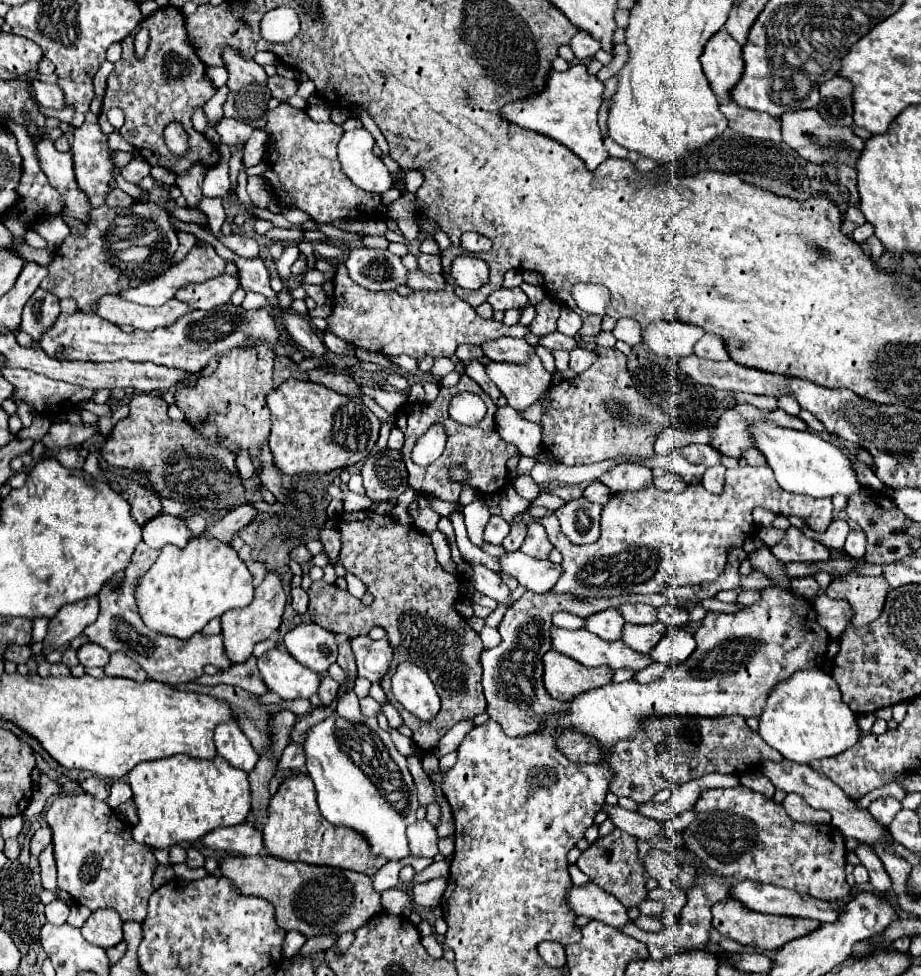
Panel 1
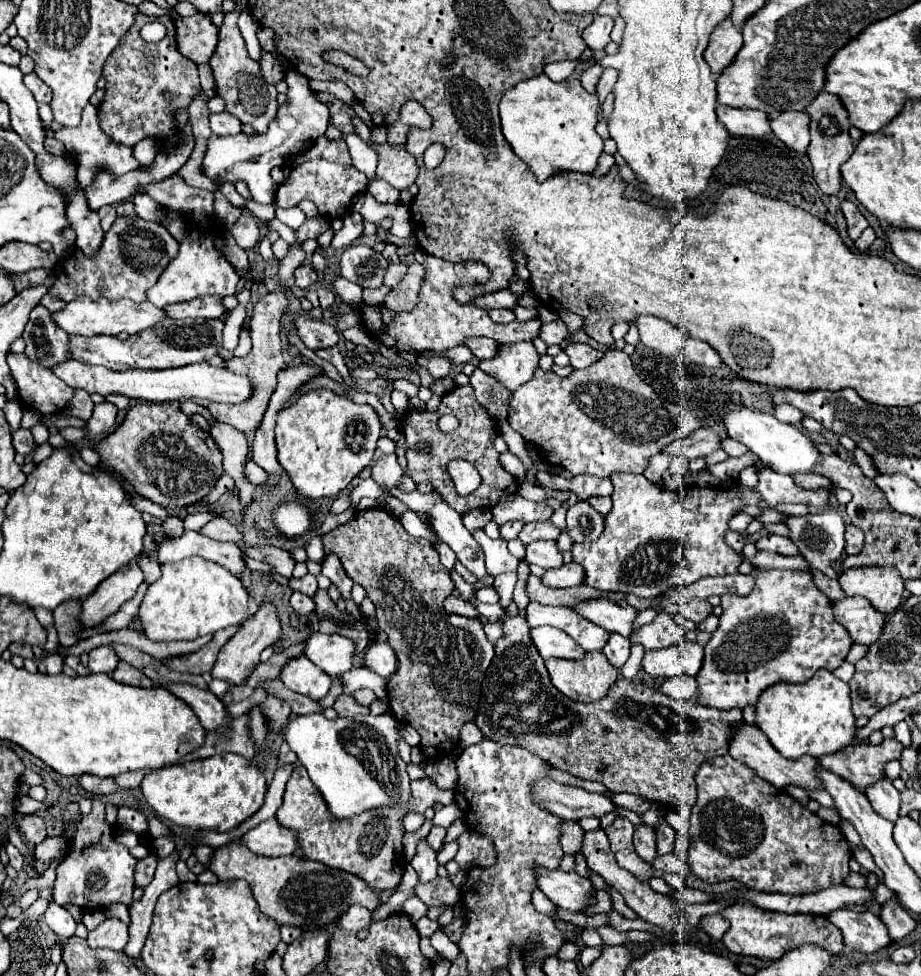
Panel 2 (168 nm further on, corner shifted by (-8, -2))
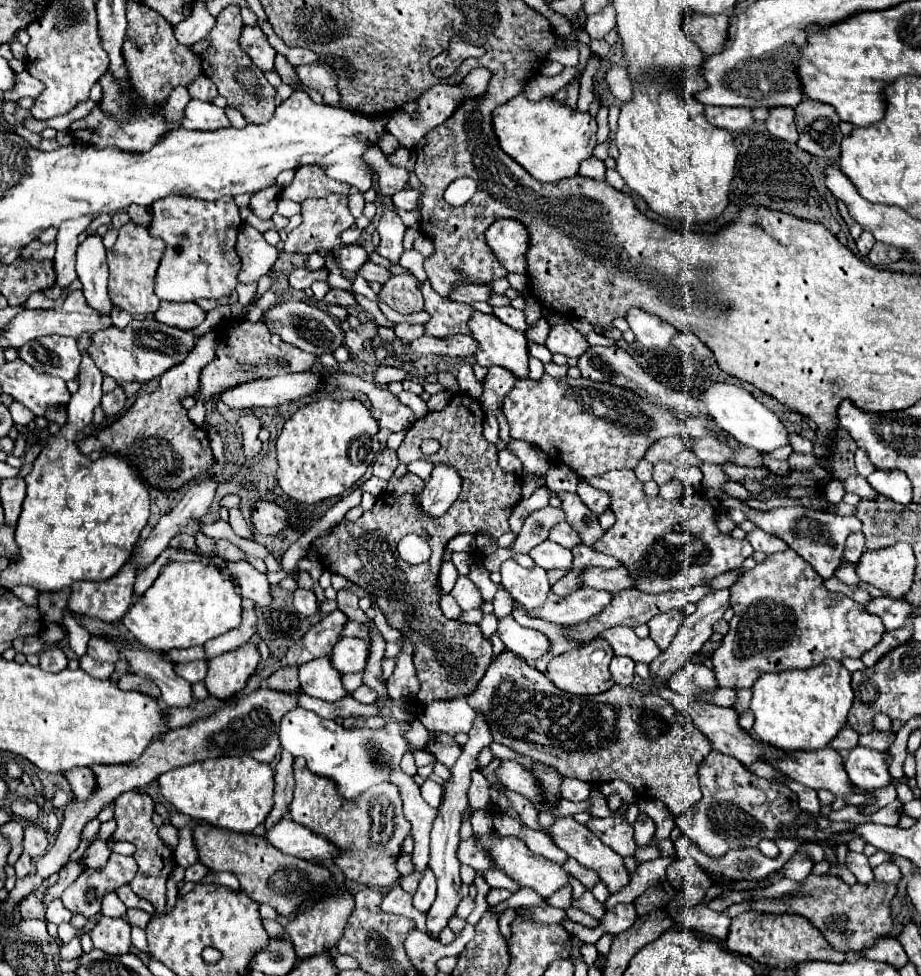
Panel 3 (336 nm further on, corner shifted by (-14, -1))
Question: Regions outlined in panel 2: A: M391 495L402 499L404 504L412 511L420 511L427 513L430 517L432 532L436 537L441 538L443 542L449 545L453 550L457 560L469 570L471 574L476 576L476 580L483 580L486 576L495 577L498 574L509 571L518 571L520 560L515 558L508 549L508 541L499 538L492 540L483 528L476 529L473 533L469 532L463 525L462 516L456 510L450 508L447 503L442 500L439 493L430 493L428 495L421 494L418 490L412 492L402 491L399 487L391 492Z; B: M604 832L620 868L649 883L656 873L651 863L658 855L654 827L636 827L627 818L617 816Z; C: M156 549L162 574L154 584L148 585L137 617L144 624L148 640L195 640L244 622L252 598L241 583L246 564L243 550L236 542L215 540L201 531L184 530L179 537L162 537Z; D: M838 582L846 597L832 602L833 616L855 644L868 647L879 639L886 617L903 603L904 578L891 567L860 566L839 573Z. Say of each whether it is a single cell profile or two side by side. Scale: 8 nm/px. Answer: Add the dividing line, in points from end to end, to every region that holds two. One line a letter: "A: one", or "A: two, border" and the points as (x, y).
A: two, border (472, 533), (472, 537), (481, 548), (484, 564), (490, 575)
B: two, border (635, 826), (632, 836), (634, 851), (642, 859), (650, 863)
C: two, border (162, 565), (191, 555), (200, 555), (220, 563), (240, 577)
D: two, border (846, 596), (861, 595), (886, 616)

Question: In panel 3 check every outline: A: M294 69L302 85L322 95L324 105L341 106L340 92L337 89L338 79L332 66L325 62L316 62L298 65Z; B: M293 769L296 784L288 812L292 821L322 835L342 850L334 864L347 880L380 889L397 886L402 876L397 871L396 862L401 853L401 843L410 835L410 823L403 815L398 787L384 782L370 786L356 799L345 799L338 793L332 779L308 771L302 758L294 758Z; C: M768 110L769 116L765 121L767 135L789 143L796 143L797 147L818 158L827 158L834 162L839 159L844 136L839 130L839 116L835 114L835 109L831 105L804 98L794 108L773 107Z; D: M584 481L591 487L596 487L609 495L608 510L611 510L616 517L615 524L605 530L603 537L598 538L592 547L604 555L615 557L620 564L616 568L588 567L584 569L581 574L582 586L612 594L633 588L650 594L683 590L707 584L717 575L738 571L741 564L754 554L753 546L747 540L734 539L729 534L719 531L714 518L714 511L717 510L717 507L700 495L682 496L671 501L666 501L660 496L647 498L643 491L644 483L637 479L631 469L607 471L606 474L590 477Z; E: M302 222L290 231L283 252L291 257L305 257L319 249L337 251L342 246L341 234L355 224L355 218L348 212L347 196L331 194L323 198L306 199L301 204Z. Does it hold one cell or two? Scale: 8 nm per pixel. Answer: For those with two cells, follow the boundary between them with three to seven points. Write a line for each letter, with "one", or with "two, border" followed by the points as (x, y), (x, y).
A: one
B: one
C: two, border (794, 108), (793, 118), (798, 134), (796, 142)
D: two, border (620, 564), (622, 563), (627, 568), (634, 579), (636, 587)
E: one

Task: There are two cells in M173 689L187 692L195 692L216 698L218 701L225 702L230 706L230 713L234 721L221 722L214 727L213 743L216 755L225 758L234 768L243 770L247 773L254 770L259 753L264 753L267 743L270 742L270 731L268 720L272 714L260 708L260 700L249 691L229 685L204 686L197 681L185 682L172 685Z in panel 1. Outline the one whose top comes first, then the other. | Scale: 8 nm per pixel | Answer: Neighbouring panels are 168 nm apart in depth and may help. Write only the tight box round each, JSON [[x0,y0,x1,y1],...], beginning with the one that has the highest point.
[[172,681,272,753],[213,721,259,773]]

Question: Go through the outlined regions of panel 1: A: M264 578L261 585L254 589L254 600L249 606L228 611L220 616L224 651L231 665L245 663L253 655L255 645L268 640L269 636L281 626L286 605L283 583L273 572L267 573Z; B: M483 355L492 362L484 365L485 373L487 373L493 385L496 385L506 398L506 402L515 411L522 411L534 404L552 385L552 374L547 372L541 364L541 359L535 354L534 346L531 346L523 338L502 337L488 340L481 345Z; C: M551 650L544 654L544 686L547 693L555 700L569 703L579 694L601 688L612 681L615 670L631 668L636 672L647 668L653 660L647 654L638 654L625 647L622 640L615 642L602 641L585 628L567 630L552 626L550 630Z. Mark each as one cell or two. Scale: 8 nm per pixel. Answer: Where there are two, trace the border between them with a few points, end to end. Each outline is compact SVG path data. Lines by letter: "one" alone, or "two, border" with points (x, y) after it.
A: one
B: two, border (535, 355), (533, 354), (526, 361), (520, 363), (492, 361)
C: two, border (551, 650), (568, 655), (586, 666), (604, 664), (613, 671)

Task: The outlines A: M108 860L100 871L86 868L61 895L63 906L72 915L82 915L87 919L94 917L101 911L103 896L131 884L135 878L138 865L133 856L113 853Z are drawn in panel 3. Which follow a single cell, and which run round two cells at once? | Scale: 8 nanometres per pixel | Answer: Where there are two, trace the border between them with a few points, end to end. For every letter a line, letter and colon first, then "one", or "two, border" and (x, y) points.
A: one

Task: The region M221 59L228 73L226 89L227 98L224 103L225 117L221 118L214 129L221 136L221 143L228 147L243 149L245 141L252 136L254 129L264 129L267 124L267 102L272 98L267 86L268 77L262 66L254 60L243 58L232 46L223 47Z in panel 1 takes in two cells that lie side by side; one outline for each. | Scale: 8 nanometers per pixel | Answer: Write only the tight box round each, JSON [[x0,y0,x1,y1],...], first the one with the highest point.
[[221,46,272,129],[213,117,254,149]]

